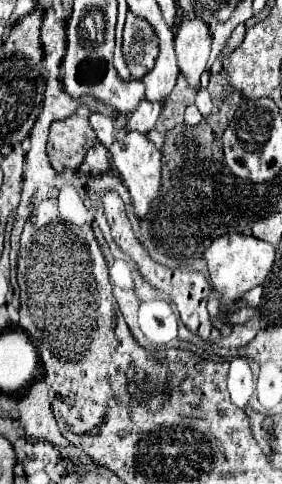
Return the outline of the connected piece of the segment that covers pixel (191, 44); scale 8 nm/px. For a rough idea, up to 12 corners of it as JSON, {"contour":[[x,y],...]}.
{"contour":[[183,17],[175,35],[181,75],[197,89],[211,53],[199,17]]}

